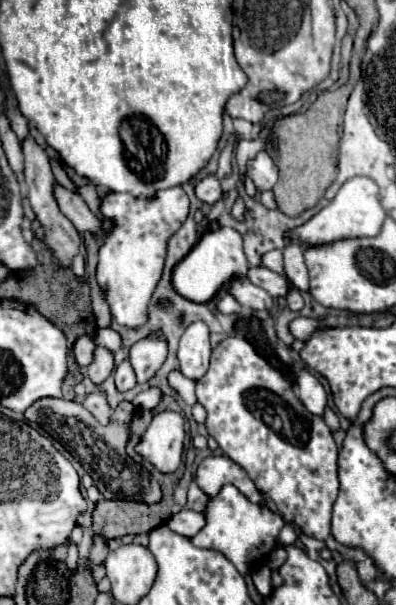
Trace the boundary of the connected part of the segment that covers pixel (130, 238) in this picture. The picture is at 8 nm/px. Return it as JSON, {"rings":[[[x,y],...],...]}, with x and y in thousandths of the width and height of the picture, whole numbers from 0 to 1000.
{"rings":[[[457,309],[396,316],[396,326],[381,332],[290,319],[270,319],[270,326],[260,329],[255,355],[295,365],[295,375],[285,375],[280,388],[250,412],[245,468],[260,481],[285,527],[301,537],[346,544],[351,537],[371,534],[371,507],[412,451],[422,398],[462,372],[472,352],[477,329]]]}

